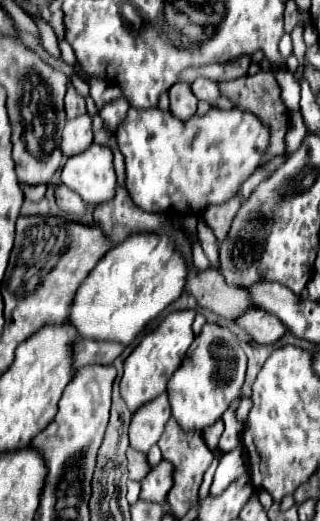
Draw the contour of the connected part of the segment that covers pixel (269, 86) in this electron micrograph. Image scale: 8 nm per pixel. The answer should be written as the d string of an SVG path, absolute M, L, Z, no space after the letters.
M260 69L256 75L244 75L244 77L238 77L234 81L226 81L226 83L220 83L220 89L222 93L234 101L234 105L238 109L246 109L246 111L252 111L254 115L258 115L264 123L270 125L272 129L272 139L270 139L270 149L266 153L266 157L262 159L262 163L266 163L270 157L278 155L284 151L284 135L286 135L286 127L288 127L288 109L284 107L282 99L280 99L280 87L274 79L274 75L266 69Z

